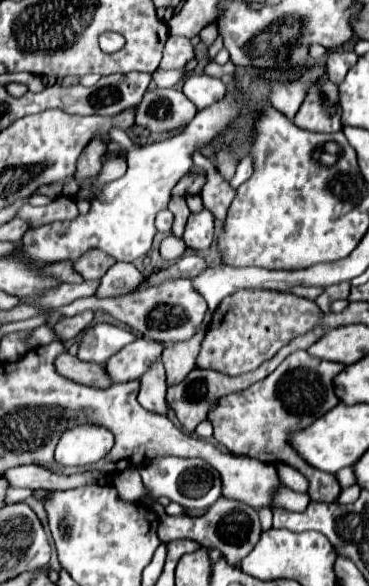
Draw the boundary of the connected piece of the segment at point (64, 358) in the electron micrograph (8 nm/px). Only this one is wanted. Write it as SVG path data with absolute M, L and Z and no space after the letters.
M62 352L54 360L54 366L60 372L60 376L64 376L76 384L94 386L94 388L108 388L112 384L110 378L106 376L106 370L102 364L82 362L76 356L70 356L68 352Z

